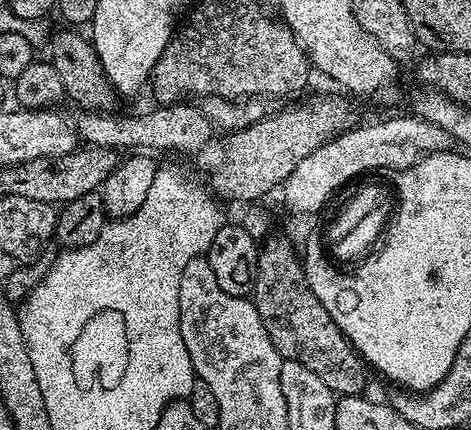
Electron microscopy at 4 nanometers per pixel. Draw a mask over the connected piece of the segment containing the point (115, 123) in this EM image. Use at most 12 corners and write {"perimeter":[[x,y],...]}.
{"perimeter":[[200,105],[115,118],[78,113],[90,147],[197,154],[215,135]]}

